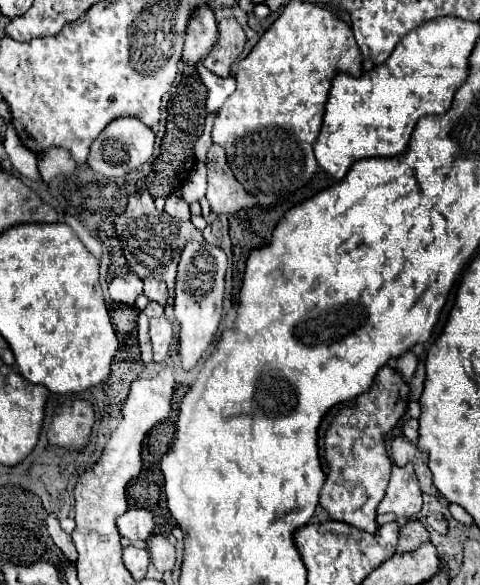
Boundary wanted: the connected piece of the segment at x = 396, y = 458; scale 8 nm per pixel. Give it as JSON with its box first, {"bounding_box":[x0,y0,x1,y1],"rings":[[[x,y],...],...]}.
{"bounding_box":[391,437,437,495],"rings":[[[395,437],[391,443],[391,455],[393,455],[393,463],[401,465],[401,467],[411,461],[415,465],[415,473],[419,477],[421,491],[429,493],[429,495],[437,495],[437,489],[431,481],[431,471],[427,467],[427,457],[423,453],[419,453],[419,449],[413,443],[409,443],[403,437]]]}

